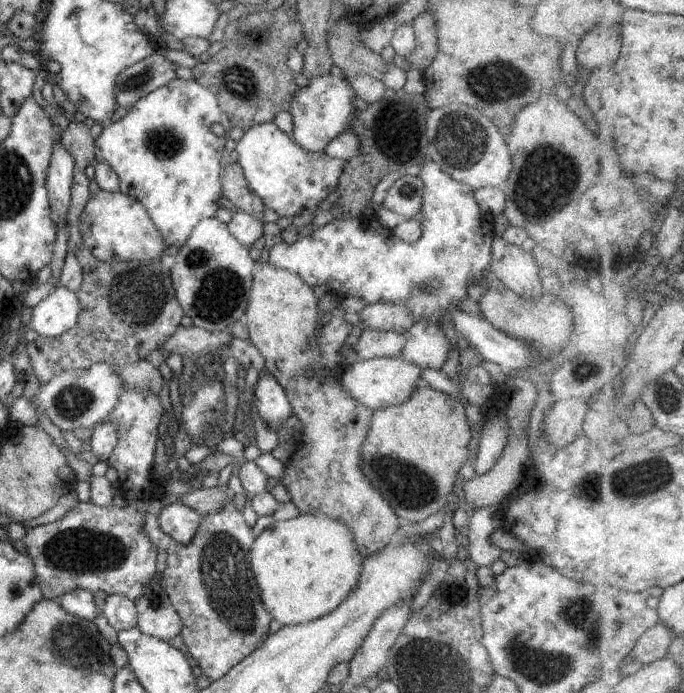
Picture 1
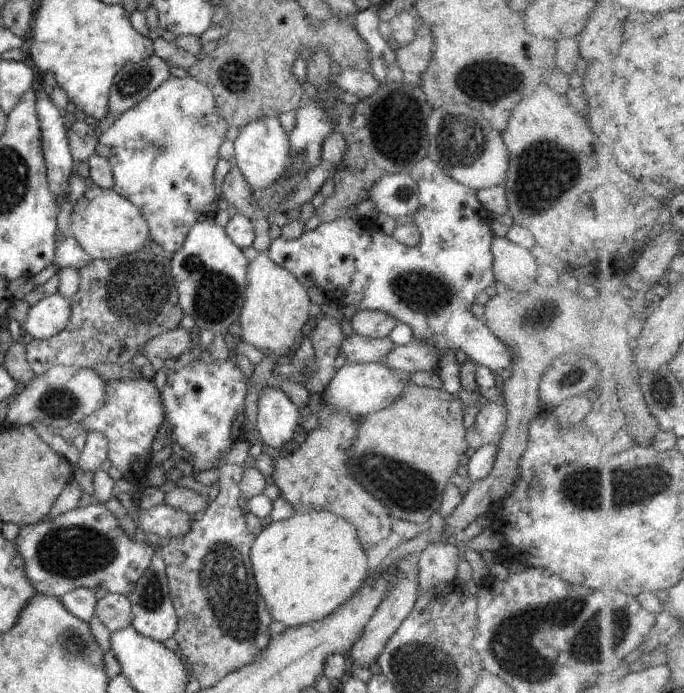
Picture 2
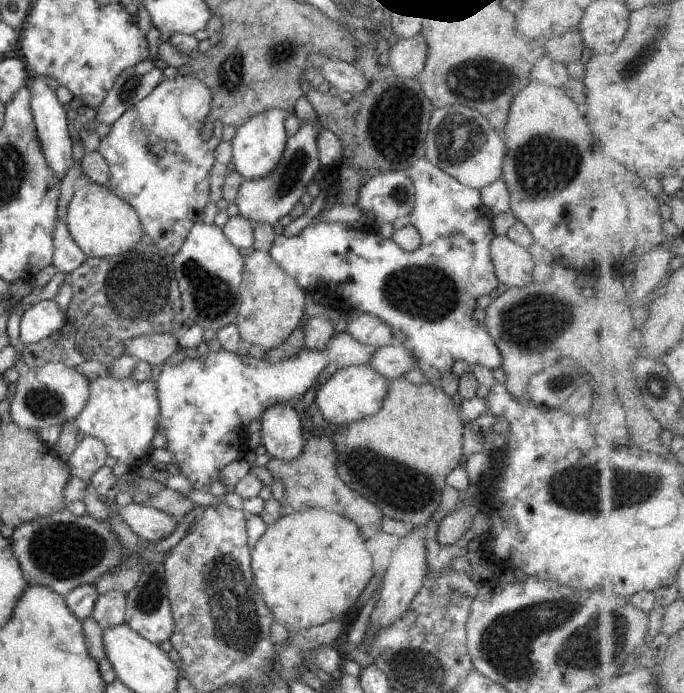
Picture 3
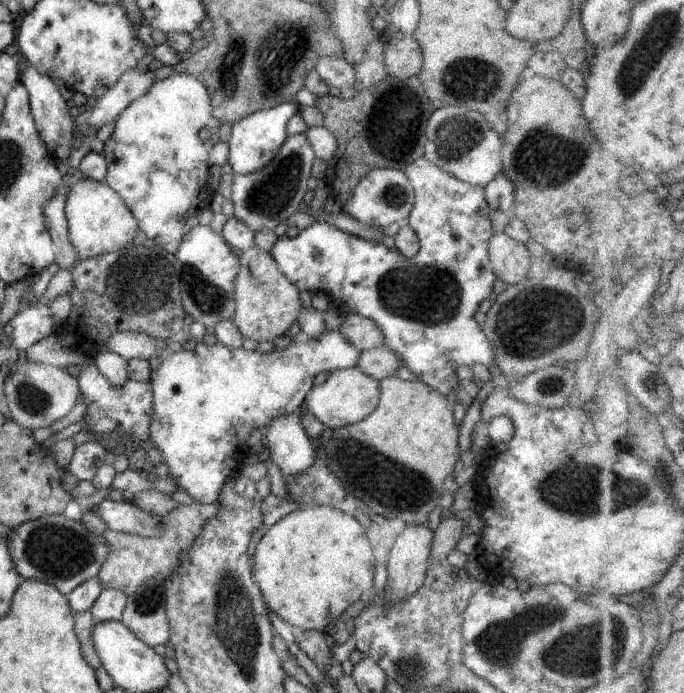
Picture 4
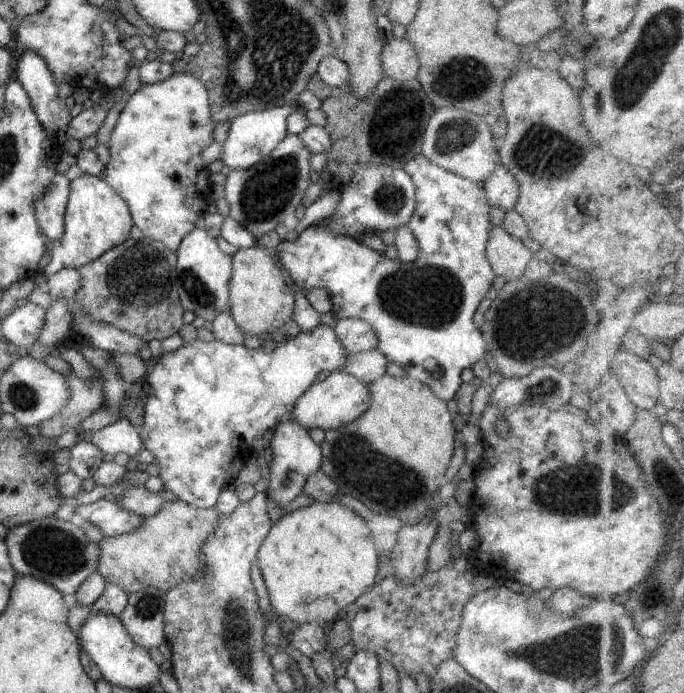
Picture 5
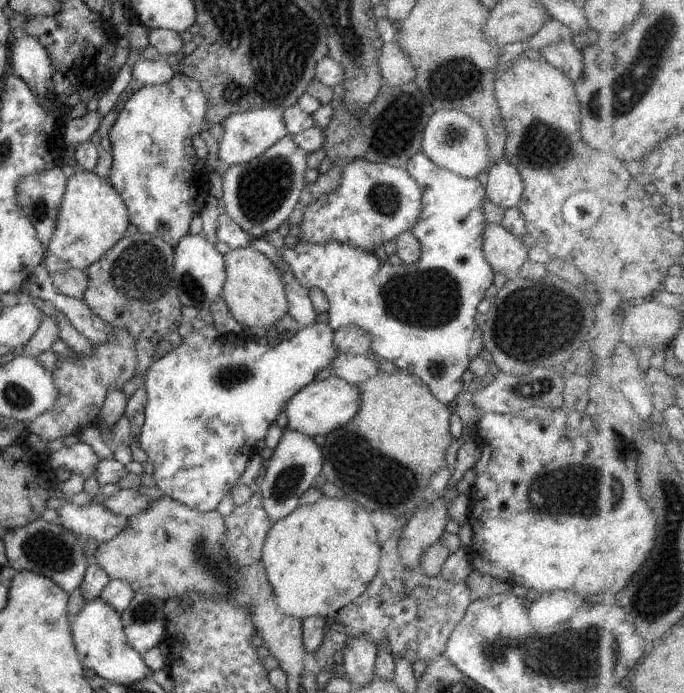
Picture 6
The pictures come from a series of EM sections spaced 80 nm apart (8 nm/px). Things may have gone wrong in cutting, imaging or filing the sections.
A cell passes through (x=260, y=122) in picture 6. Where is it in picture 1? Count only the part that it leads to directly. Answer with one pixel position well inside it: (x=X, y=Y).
(x=289, y=180)

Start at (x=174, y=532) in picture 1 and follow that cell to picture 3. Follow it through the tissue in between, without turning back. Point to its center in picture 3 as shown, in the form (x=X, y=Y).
(x=151, y=524)

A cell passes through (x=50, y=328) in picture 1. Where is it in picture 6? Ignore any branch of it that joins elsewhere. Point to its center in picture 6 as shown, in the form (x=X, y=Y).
(x=16, y=324)

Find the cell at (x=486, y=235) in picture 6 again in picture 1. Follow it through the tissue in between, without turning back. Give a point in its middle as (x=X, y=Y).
(x=515, y=267)

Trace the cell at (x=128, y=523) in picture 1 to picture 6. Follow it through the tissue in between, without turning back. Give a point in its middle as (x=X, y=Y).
(x=42, y=548)

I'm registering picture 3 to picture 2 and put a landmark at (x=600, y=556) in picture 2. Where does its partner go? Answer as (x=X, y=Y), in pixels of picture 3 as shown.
(x=600, y=556)

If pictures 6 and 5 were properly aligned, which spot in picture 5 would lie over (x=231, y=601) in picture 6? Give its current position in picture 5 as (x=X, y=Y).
(x=231, y=601)

